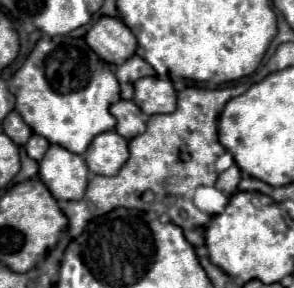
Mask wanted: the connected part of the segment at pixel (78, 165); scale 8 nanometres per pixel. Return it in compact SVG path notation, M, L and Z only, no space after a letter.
M53 144L39 162L39 176L57 200L81 200L85 196L89 170L79 154Z

